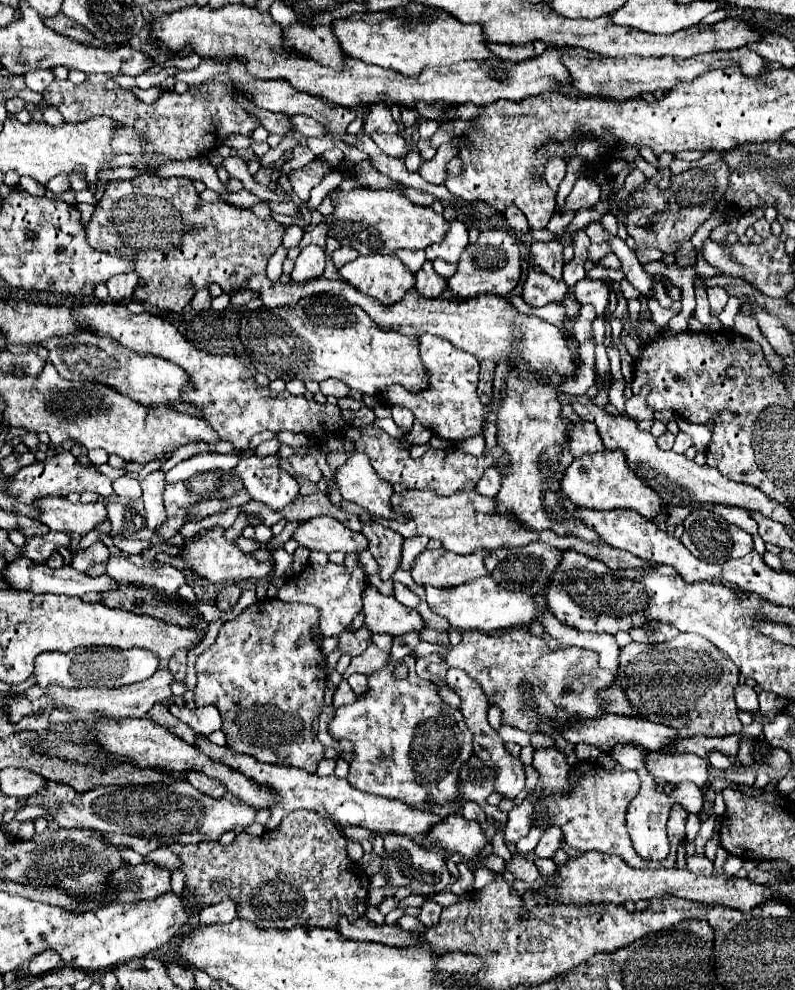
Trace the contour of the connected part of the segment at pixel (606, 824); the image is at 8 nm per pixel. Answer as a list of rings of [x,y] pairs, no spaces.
[[[557,747],[535,749],[533,767],[539,771],[541,779],[535,791],[541,791],[537,801],[537,815],[541,811],[541,803],[549,809],[549,823],[555,823],[563,829],[565,843],[581,853],[585,851],[601,851],[609,855],[621,857],[627,865],[639,869],[655,869],[651,861],[641,859],[631,845],[625,827],[625,813],[629,801],[639,793],[639,777],[629,769],[609,771],[597,762],[581,763],[577,767],[567,767],[565,755]]]

